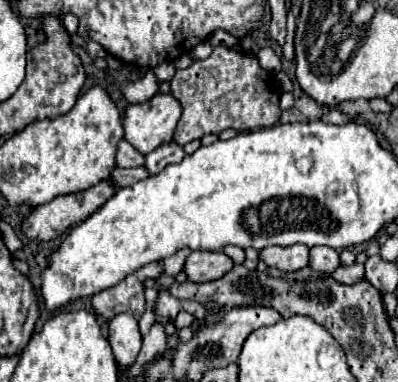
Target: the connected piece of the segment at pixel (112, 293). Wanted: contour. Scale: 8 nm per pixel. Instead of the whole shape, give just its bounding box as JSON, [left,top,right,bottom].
[92,263,162,319]

